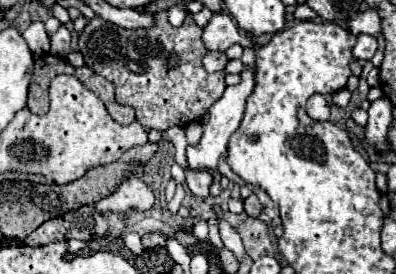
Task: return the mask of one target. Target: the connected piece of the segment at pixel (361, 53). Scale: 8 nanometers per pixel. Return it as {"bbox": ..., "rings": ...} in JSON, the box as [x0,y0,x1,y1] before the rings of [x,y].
{"bbox":[353,34,377,60],"rings":[[[361,34],[357,36],[357,44],[353,48],[353,56],[357,60],[371,60],[373,54],[377,52],[377,40],[373,36],[367,36],[367,34]]]}

